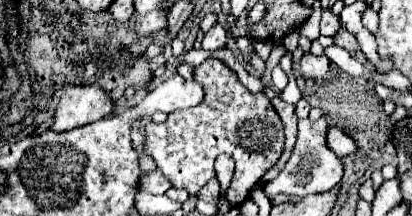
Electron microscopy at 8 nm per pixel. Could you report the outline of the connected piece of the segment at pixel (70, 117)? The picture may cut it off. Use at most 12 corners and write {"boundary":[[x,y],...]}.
{"boundary":[[99,84],[69,88],[51,128],[63,132],[113,112]]}

